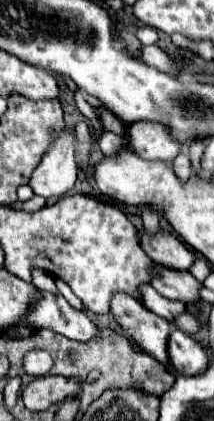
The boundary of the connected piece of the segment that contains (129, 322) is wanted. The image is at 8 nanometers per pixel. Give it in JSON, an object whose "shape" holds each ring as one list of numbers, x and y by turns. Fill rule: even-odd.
{"shape":[[115,292,111,298,111,312,123,332,141,346,143,352,155,356,161,364,167,364,167,336,171,324,147,310,139,300,125,292]]}

